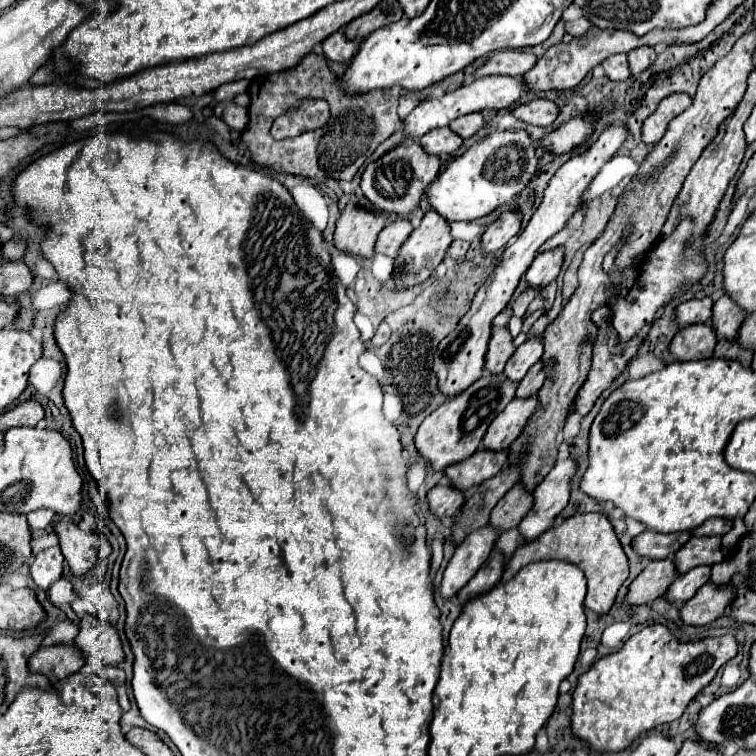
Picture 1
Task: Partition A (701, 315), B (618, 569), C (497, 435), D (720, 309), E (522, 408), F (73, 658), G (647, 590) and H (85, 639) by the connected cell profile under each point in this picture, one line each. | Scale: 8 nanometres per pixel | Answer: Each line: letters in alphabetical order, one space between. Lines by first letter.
A
B
C E
D
F
G
H

